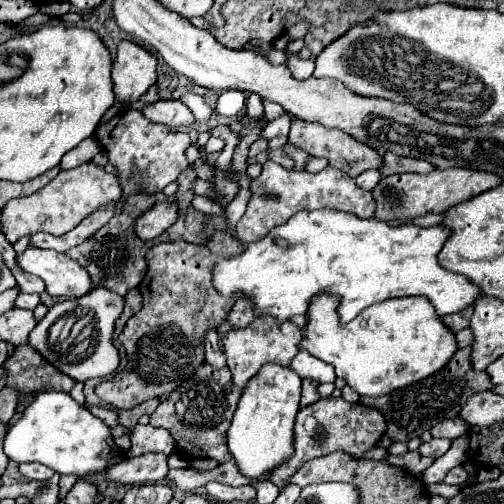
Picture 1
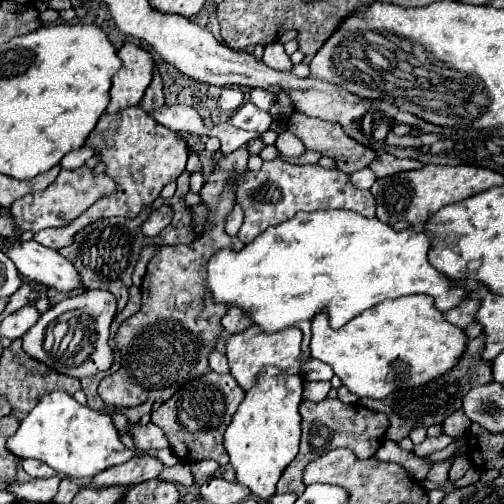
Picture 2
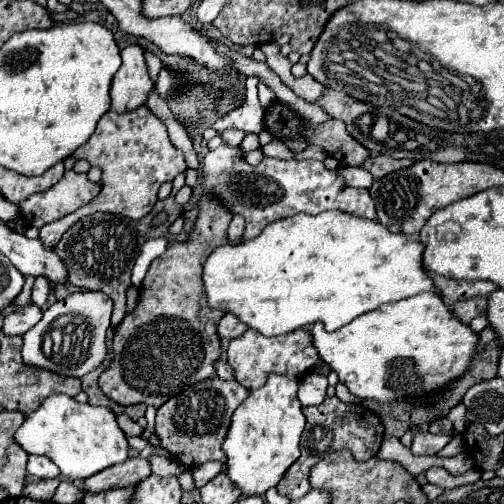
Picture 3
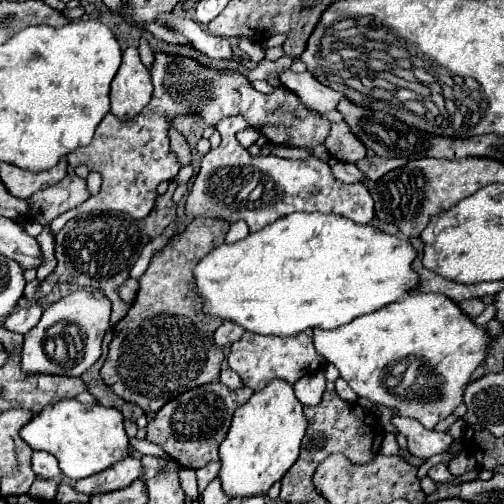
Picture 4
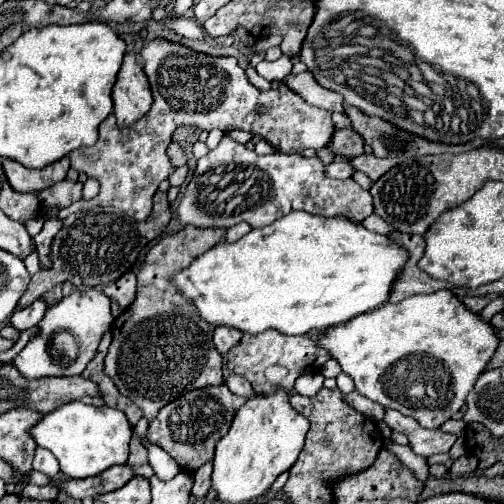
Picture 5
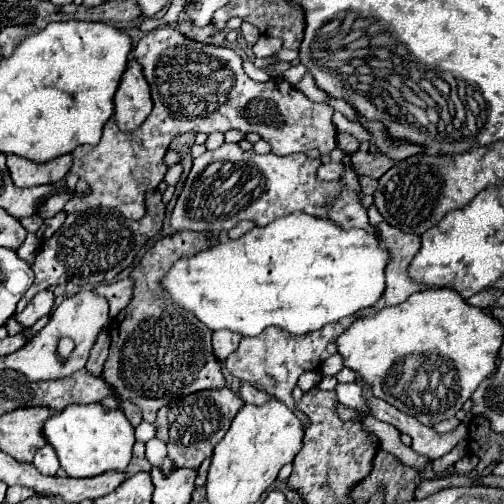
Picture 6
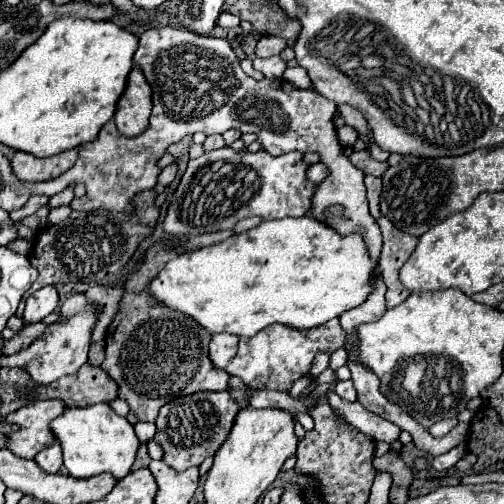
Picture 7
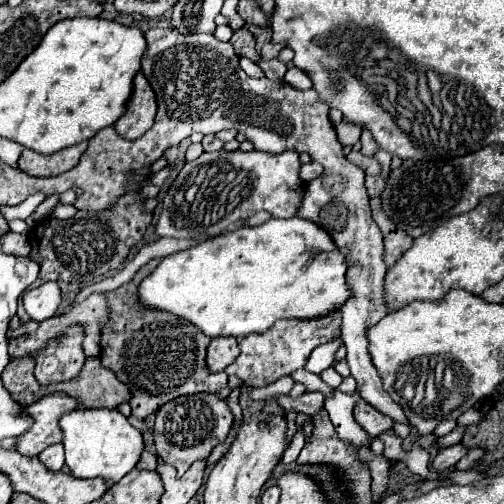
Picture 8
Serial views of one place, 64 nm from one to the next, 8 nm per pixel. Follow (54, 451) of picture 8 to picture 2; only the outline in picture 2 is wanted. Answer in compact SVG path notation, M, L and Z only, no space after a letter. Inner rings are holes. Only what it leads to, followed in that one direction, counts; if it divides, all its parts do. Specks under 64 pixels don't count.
M24 460L22 468L30 478L50 478L58 474L56 470L52 470L48 464L42 464L40 460Z

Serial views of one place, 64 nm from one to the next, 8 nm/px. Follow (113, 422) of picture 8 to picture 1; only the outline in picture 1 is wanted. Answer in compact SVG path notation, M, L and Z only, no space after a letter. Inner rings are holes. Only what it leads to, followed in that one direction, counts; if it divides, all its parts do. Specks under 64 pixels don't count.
M48 390L38 394L10 426L4 438L4 454L18 464L40 462L58 474L84 476L86 472L106 470L108 462L120 452L112 440L110 428L100 418L92 416L84 406L72 400L70 394Z

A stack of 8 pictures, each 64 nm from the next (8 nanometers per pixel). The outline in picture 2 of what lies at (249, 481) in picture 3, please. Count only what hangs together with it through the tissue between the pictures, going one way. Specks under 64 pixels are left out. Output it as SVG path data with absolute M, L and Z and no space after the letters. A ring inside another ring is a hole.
M264 368L264 372L256 378L256 384L246 390L246 396L224 436L224 446L238 482L248 486L254 496L266 502L276 494L276 482L284 468L296 458L300 442L298 406L302 402L302 376L278 370L280 368Z

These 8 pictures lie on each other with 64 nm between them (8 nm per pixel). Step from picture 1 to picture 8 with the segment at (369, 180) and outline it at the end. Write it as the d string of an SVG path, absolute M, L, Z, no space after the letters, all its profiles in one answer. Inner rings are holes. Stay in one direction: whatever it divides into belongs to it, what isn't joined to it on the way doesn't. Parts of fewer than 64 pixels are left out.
M310 162L310 164L304 164L304 166L300 168L300 178L302 178L304 182L310 182L310 180L318 178L322 172L324 172L324 168L322 168L320 164Z

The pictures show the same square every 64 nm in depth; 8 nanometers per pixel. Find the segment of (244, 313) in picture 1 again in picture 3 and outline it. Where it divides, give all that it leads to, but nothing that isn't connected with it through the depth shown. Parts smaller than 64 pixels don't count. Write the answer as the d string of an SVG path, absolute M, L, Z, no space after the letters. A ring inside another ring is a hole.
M224 314L220 324L218 324L218 334L220 338L226 338L226 340L232 340L236 336L242 336L246 332L246 324L242 324L240 320L236 320L236 316L232 314Z

